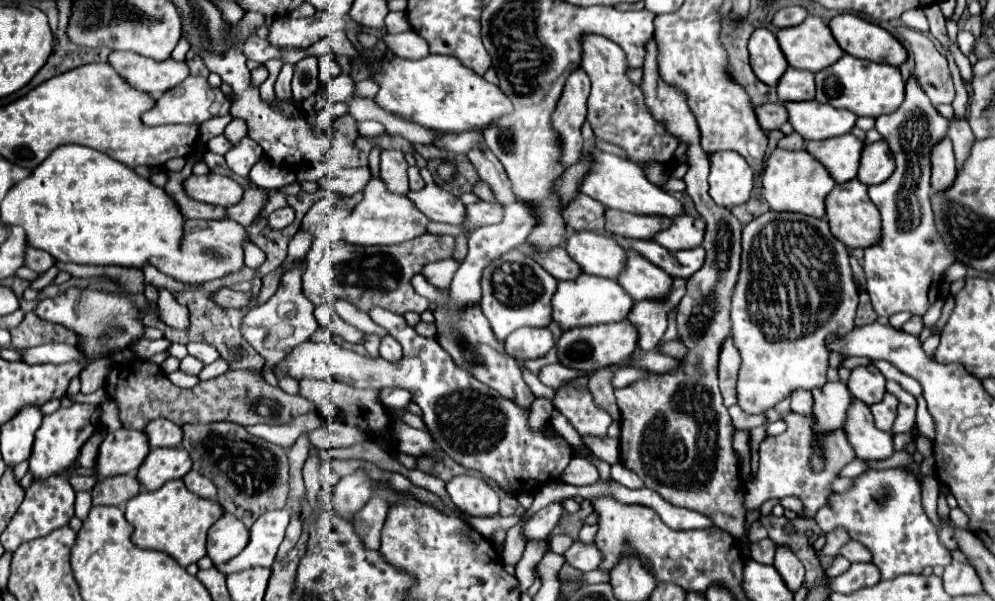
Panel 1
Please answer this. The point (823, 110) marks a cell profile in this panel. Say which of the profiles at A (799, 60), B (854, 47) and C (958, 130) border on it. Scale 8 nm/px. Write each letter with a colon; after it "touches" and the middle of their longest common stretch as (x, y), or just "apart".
A: apart
B: apart
C: apart

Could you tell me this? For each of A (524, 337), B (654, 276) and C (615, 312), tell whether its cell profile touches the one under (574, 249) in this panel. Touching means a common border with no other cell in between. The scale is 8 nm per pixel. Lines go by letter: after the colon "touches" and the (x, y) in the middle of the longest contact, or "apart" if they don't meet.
A: apart
B: touches (624, 267)
C: touches (598, 275)

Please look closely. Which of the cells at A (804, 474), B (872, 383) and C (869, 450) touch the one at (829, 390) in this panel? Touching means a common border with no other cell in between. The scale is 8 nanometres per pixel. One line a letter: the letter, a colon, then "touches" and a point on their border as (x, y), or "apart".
A: touches (815, 422)
B: touches (849, 390)
C: touches (847, 412)

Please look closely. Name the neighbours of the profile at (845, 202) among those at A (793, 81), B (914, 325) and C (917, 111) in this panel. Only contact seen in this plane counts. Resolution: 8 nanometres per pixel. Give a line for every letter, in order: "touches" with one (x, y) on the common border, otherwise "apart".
A: apart
B: apart
C: touches (880, 217)

